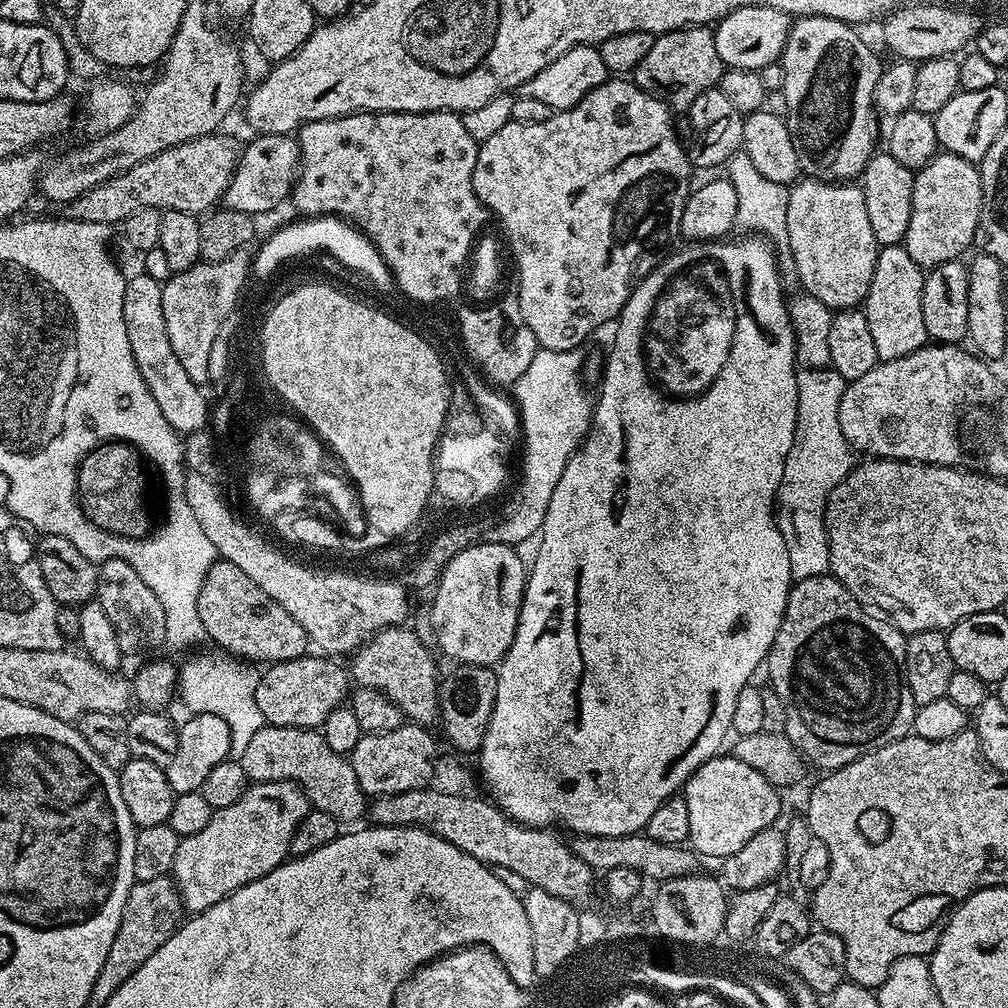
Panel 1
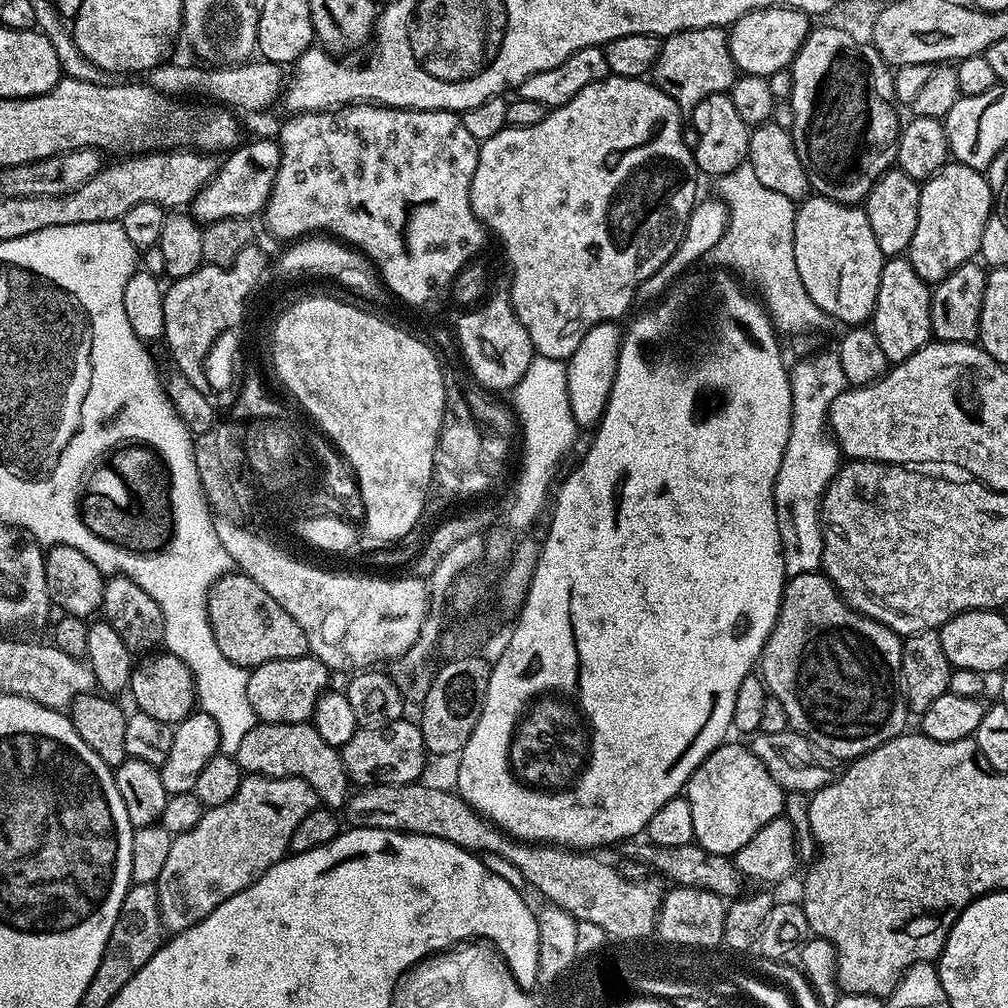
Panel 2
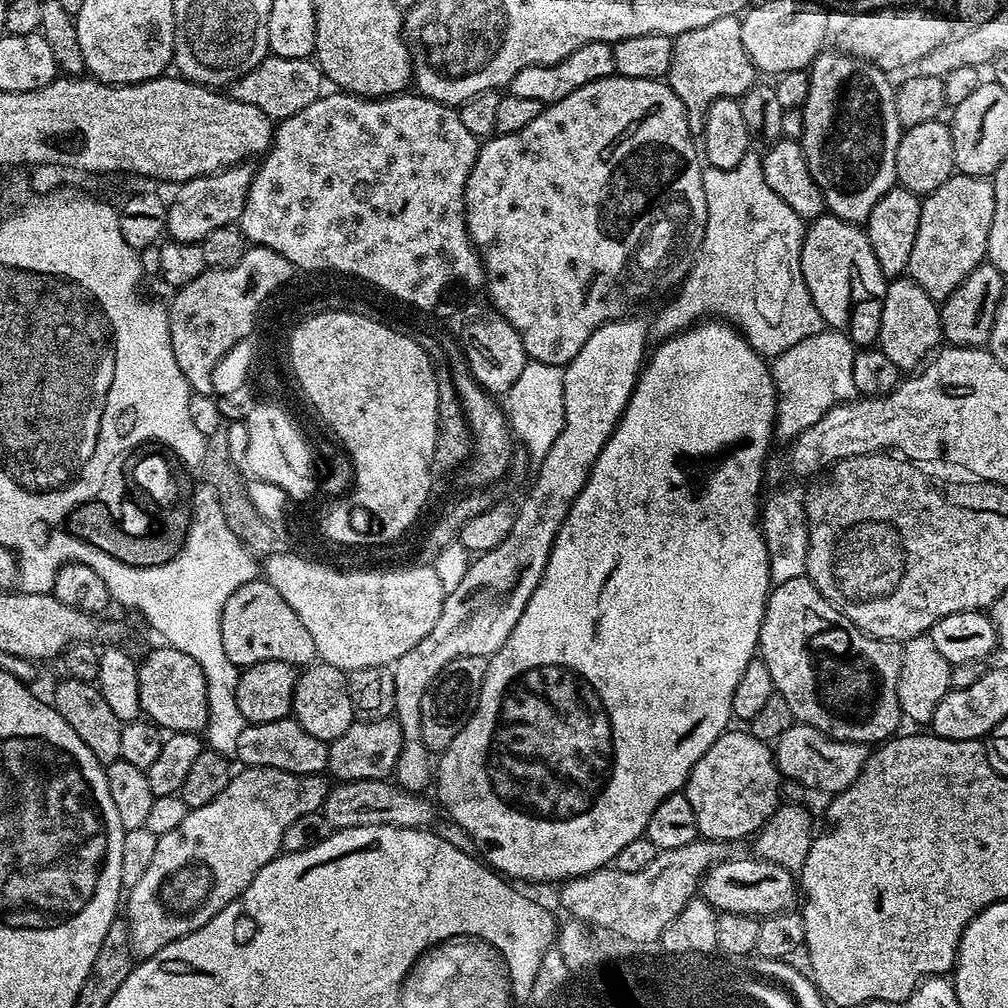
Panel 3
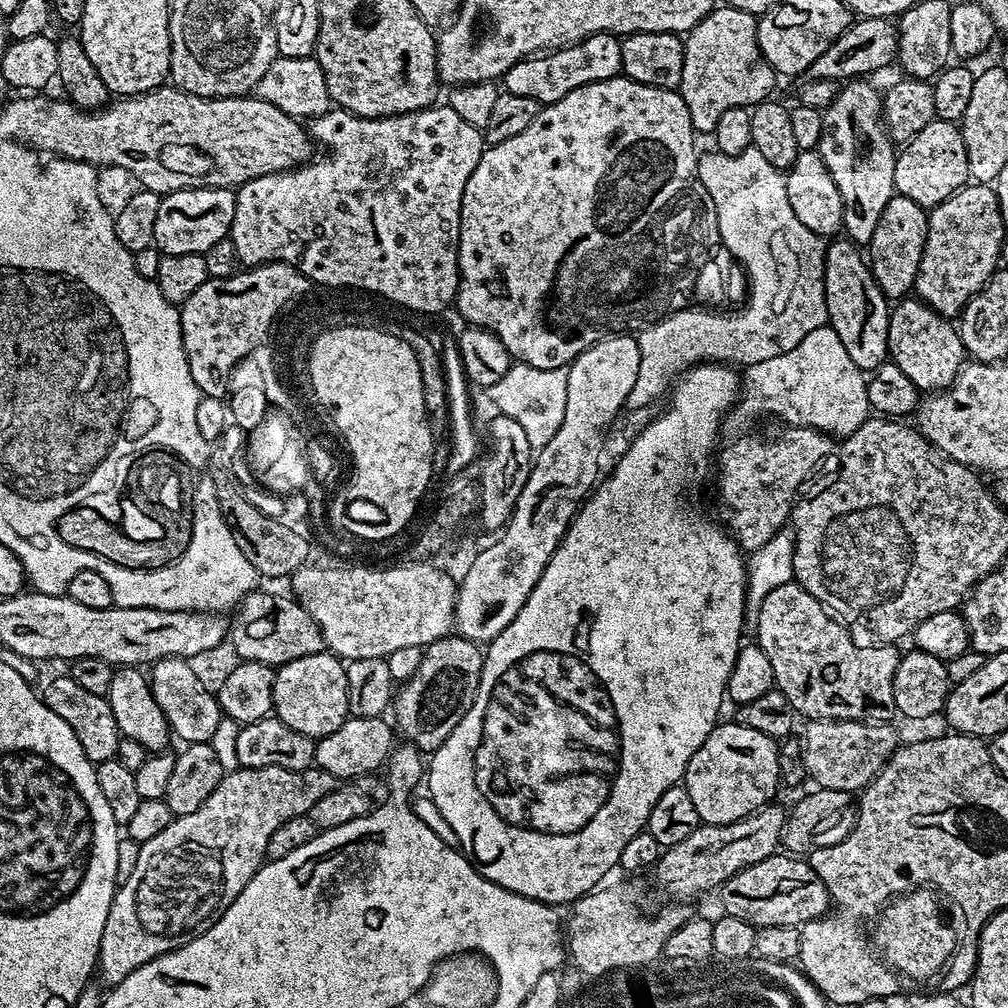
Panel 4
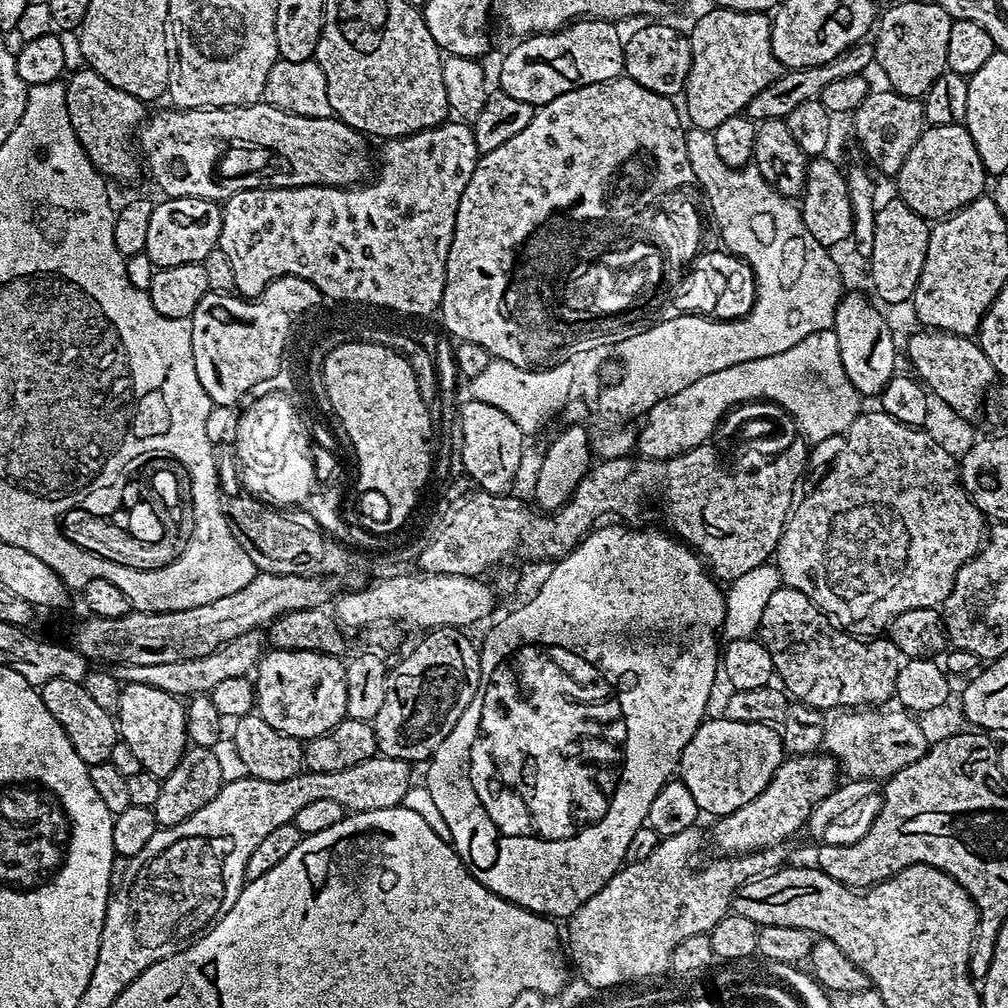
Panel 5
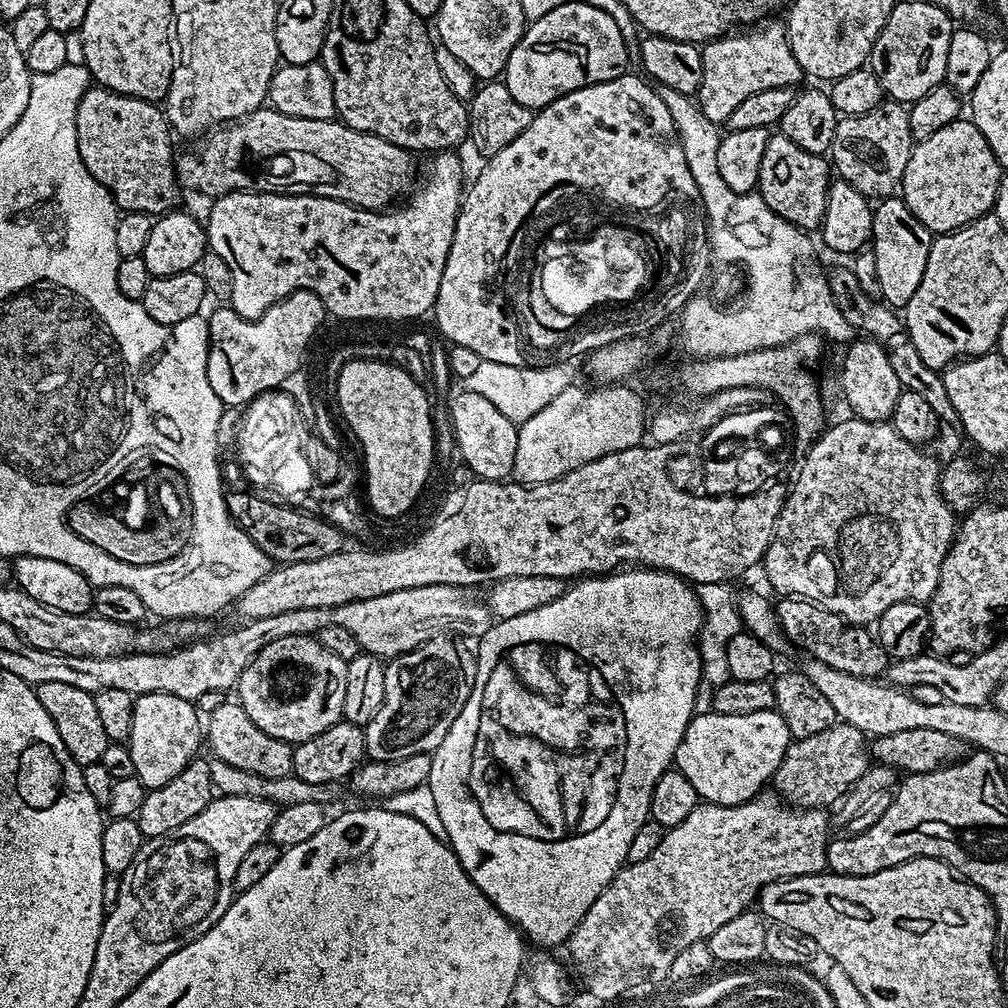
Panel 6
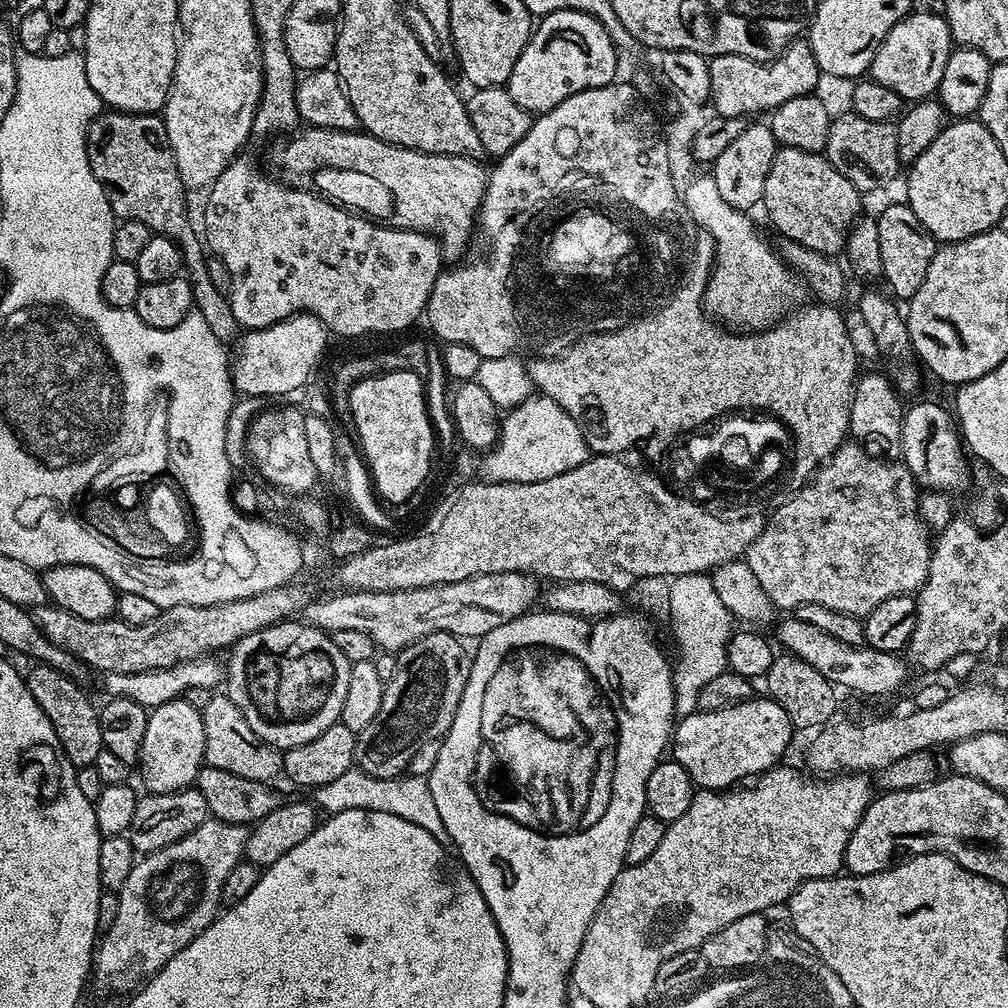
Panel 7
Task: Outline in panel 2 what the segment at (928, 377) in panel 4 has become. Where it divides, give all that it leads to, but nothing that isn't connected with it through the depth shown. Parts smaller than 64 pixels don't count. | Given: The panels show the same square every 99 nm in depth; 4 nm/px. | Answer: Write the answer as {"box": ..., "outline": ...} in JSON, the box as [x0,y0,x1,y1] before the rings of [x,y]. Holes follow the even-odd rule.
{"box":[870,258,933,364],"outline":[[[907,258],[885,259],[870,327],[878,338],[878,346],[882,346],[882,354],[886,354],[892,364],[901,364],[906,358],[910,358],[910,354],[914,354],[922,345],[933,339],[930,322],[931,301],[929,285],[914,271]]]}

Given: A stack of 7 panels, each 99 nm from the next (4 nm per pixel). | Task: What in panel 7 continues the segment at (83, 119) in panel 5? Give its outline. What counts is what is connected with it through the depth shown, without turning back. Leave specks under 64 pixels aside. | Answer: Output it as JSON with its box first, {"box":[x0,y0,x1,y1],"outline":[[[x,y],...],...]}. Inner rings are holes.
{"box":[88,111,241,341],"outline":[[[101,111],[88,126],[88,161],[90,170],[94,170],[94,178],[98,178],[104,187],[117,221],[142,222],[142,226],[155,235],[170,238],[180,247],[180,257],[184,259],[183,271],[192,287],[195,311],[206,318],[210,330],[214,330],[220,340],[235,341],[241,326],[234,318],[231,299],[220,292],[214,282],[210,282],[209,257],[188,217],[188,204],[184,201],[186,189],[178,174],[178,162],[174,162],[174,150],[168,141],[163,119],[147,112]]]}

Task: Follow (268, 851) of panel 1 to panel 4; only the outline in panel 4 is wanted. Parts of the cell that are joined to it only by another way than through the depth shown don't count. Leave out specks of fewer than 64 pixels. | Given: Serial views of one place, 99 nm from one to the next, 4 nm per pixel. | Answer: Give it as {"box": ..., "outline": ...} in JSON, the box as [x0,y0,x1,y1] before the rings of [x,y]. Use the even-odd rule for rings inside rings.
{"box":[98,766,338,986],"outline":[[[266,766],[265,768],[239,767],[235,772],[229,772],[223,776],[218,782],[214,794],[210,794],[210,798],[206,798],[206,802],[202,802],[202,806],[198,806],[198,810],[194,810],[194,814],[175,817],[170,822],[170,826],[166,826],[166,830],[162,830],[162,834],[157,834],[155,838],[150,838],[150,842],[140,845],[137,866],[113,891],[110,914],[104,916],[104,929],[102,930],[100,958],[98,961],[98,976],[101,976],[99,979],[105,985],[108,983],[108,986],[121,984],[126,977],[134,974],[134,970],[146,966],[146,962],[150,962],[167,952],[178,950],[182,946],[189,944],[194,938],[206,934],[206,930],[210,930],[210,926],[214,926],[216,919],[231,906],[234,898],[238,898],[238,894],[242,894],[242,890],[250,882],[250,878],[259,870],[261,864],[265,863],[266,842],[270,842],[270,834],[274,834],[274,830],[278,830],[278,826],[282,826],[282,822],[286,822],[295,816],[308,815],[310,806],[314,806],[314,802],[318,802],[318,798],[322,798],[322,794],[330,794],[330,790],[334,790],[337,787],[338,782],[334,778],[334,774],[326,774],[326,770],[315,766],[301,772],[298,770],[282,770],[278,766]]]}

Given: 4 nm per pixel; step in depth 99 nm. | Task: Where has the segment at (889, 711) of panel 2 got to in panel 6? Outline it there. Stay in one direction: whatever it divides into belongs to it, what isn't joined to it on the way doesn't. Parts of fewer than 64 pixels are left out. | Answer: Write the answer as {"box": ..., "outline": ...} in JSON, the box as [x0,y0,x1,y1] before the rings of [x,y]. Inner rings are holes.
{"box":[775,598,890,678],"outline":[[[784,598],[775,605],[781,632],[788,635],[797,649],[818,658],[839,672],[876,678],[887,669],[890,657],[884,653],[875,635],[867,627],[848,623],[843,616],[812,603],[811,600]]]}

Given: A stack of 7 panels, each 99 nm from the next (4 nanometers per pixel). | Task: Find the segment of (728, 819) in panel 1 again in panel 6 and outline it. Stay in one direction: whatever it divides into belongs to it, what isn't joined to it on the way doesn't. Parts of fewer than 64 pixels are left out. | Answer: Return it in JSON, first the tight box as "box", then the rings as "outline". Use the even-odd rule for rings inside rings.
{"box":[674,710,792,806],"outline":[[[709,710],[693,715],[692,721],[686,726],[682,742],[678,742],[674,768],[690,781],[690,786],[694,786],[701,801],[722,806],[738,806],[761,795],[763,788],[760,787],[775,777],[792,741],[786,722],[782,722],[775,710],[758,710],[758,714],[718,714]]]}

